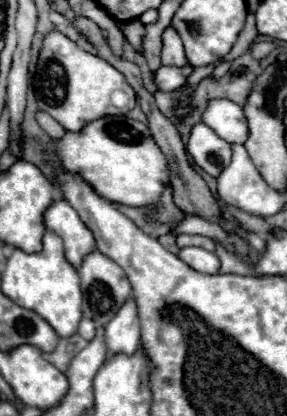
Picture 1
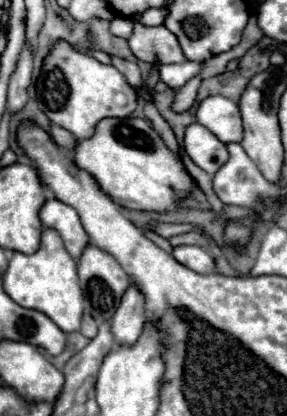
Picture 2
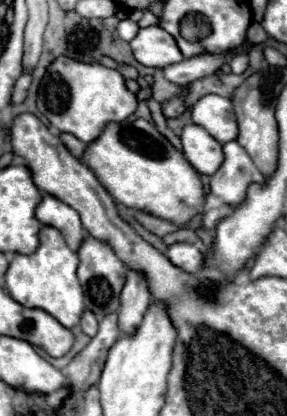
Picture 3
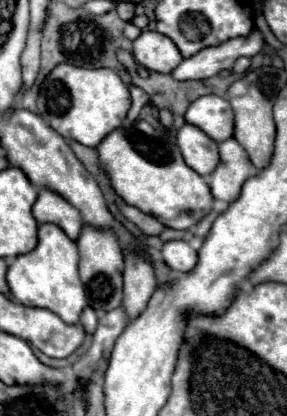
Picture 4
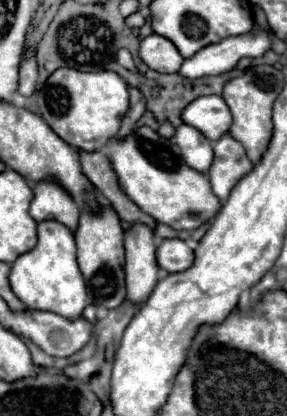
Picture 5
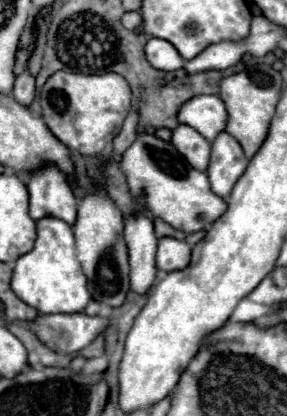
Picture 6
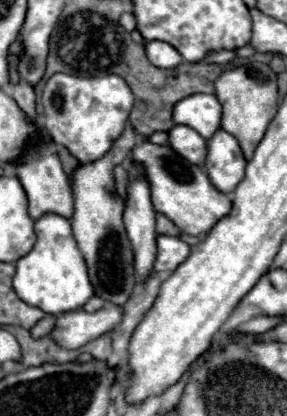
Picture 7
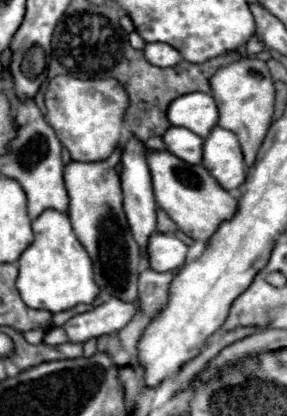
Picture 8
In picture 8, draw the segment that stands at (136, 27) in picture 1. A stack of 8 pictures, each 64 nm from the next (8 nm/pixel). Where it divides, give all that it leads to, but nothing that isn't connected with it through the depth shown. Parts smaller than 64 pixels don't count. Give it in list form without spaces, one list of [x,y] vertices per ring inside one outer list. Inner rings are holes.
[[[162,42],[146,44],[144,56],[146,56],[146,60],[148,60],[150,64],[162,66],[162,68],[176,66],[176,64],[182,60],[182,56],[180,56],[180,52],[176,52],[176,48],[172,48],[170,44],[162,44]]]

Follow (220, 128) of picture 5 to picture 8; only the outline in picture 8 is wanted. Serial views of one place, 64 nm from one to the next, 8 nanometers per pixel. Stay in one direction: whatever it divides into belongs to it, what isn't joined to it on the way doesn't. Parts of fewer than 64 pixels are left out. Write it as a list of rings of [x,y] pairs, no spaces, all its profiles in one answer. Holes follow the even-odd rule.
[[[192,92],[188,96],[176,98],[168,108],[168,120],[172,126],[184,126],[206,138],[210,130],[218,124],[218,108],[210,94]]]

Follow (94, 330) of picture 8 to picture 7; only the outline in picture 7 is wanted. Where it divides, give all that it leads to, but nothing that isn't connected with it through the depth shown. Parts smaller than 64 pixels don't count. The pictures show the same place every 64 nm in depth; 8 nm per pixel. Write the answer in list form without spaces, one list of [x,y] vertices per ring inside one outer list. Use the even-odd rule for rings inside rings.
[[[114,304],[92,314],[84,310],[66,312],[56,316],[56,326],[48,334],[48,338],[66,350],[76,350],[90,340],[110,332],[116,326],[116,320],[120,320],[120,308],[116,308]]]

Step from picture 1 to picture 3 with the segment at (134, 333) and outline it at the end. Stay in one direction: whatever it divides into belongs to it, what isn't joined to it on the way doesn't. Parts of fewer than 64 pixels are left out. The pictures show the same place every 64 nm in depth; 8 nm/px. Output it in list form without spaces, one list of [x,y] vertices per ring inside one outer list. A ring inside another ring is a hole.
[[[128,270],[128,278],[120,296],[120,310],[118,310],[120,332],[134,334],[148,306],[150,306],[150,290],[144,276],[134,270]]]

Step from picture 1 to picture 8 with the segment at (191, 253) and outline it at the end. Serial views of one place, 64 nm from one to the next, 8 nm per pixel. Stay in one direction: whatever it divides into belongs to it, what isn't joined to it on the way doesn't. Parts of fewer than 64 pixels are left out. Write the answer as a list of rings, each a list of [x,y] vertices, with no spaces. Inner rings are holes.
[[[154,234],[148,244],[150,254],[150,268],[156,272],[172,272],[184,266],[188,246],[178,240],[174,234]]]

